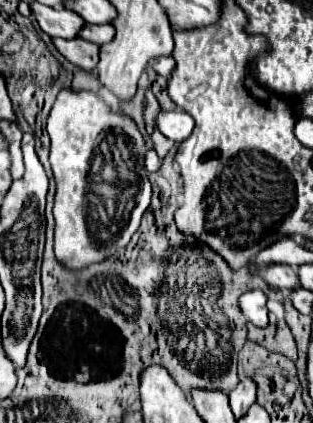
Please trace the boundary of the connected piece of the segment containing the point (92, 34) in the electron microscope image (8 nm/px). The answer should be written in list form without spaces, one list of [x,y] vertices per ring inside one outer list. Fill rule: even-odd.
[[[87,23],[79,35],[81,35],[85,41],[91,41],[91,43],[95,43],[95,45],[101,47],[101,45],[113,41],[113,37],[115,37],[115,27],[113,27],[111,23],[107,23],[107,25],[89,25],[89,23]]]

